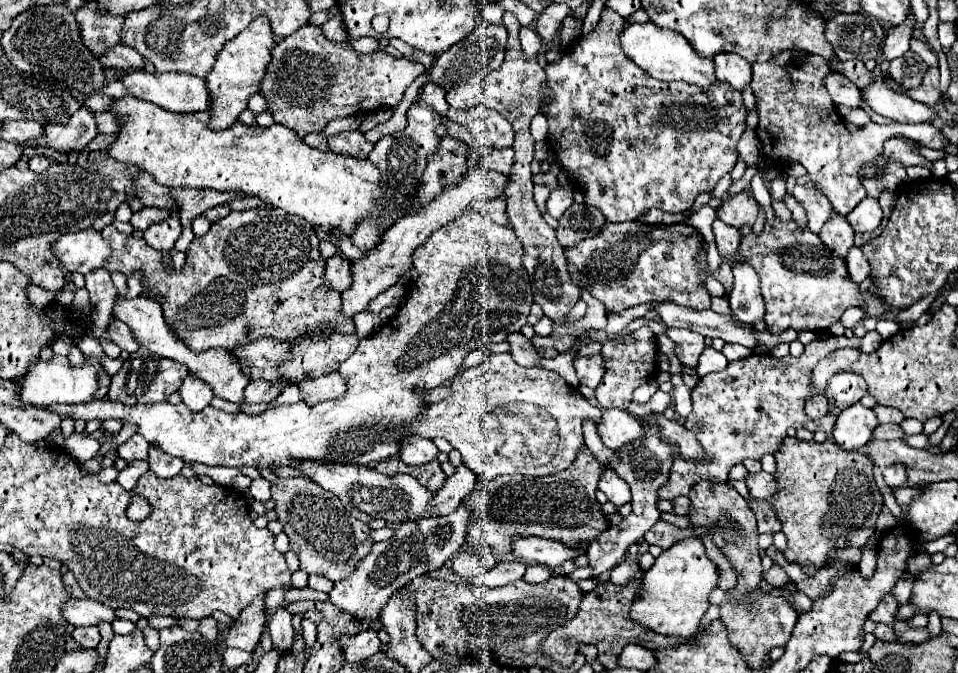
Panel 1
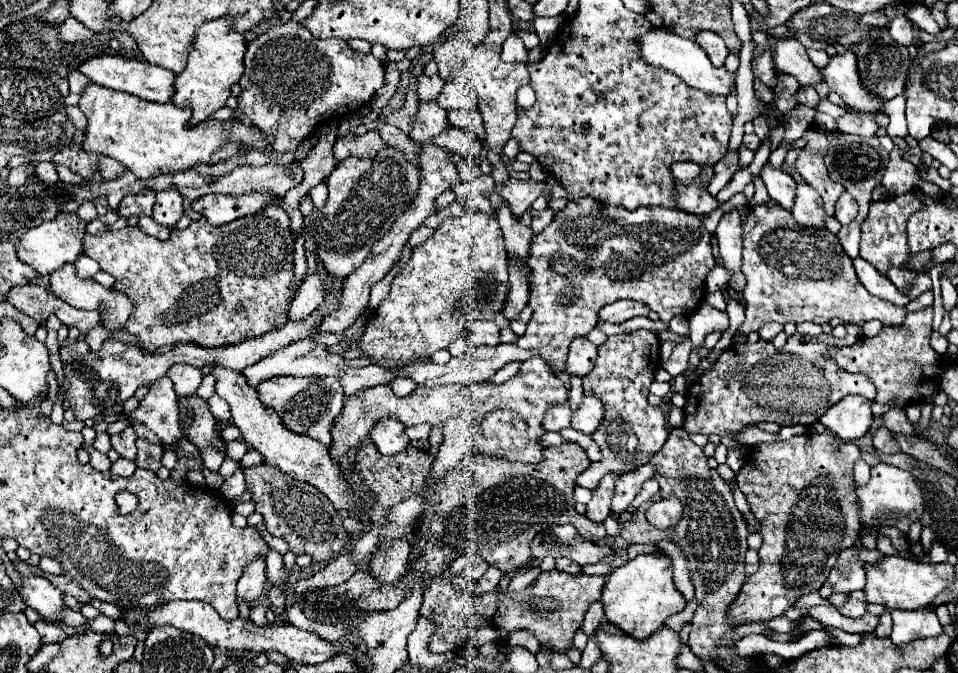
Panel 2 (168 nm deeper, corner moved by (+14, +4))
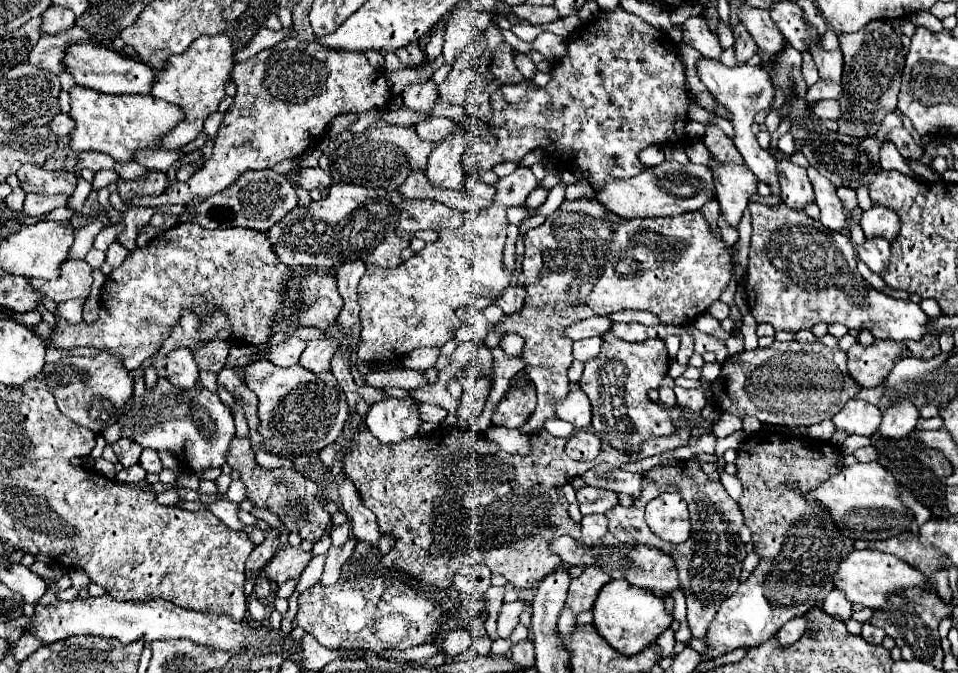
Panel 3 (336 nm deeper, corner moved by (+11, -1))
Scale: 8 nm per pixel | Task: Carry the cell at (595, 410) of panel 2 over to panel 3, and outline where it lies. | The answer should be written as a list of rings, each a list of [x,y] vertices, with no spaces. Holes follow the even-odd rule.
[[[573,387],[567,395],[565,401],[559,401],[555,405],[555,413],[559,419],[569,421],[573,427],[577,429],[585,429],[591,427],[591,405],[589,405],[589,397],[585,397],[585,393],[579,387]]]

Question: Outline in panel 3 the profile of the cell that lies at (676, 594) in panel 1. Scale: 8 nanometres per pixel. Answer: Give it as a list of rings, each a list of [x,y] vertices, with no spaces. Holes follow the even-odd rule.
[[[613,579],[601,591],[593,607],[593,625],[623,655],[635,655],[651,645],[661,631],[673,623],[673,615],[665,609],[665,597],[657,597],[647,589],[637,589],[629,581]]]

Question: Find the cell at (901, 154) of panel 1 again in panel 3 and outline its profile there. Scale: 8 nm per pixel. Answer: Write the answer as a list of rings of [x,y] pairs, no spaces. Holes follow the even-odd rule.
[[[825,99],[825,101],[817,101],[813,105],[813,113],[819,115],[821,119],[839,119],[839,101],[833,99]]]

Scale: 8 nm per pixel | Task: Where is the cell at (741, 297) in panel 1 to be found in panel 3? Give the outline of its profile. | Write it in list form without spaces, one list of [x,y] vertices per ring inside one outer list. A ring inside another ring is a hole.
[[[715,161],[709,163],[709,169],[715,177],[717,201],[721,205],[721,213],[725,221],[737,229],[743,211],[747,209],[747,199],[757,191],[757,177],[745,165],[725,163],[719,165]]]

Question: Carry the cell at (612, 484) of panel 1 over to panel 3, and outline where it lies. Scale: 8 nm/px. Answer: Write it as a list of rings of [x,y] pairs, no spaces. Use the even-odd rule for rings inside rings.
[[[589,515],[583,517],[581,521],[581,541],[585,545],[597,545],[601,541],[601,537],[605,537],[609,531],[609,521],[607,517],[601,515]]]

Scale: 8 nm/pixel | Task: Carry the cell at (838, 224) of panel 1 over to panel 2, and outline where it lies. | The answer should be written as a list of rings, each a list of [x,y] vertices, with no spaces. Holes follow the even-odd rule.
[[[806,182],[796,184],[796,200],[792,206],[792,216],[802,226],[824,226],[826,214],[822,208],[822,200],[818,192]]]

